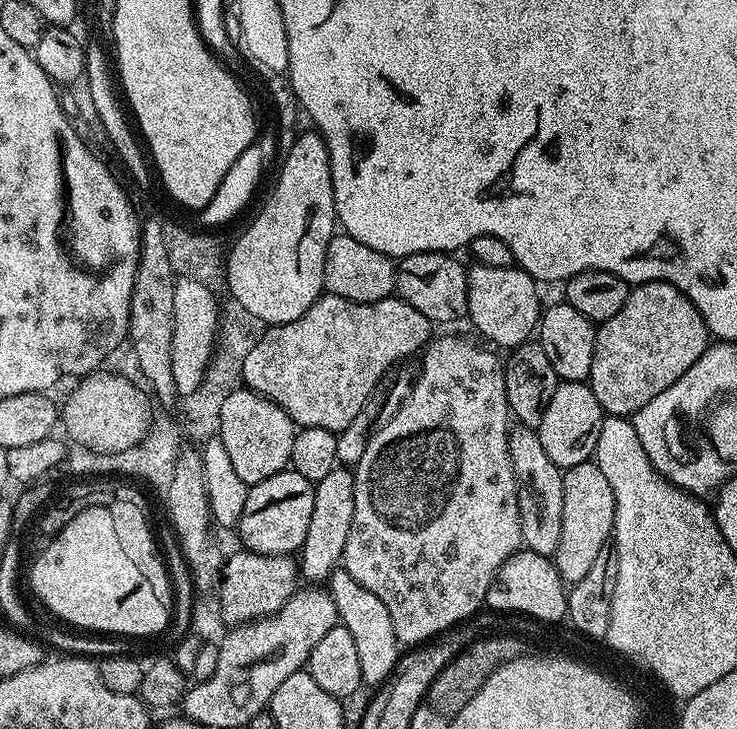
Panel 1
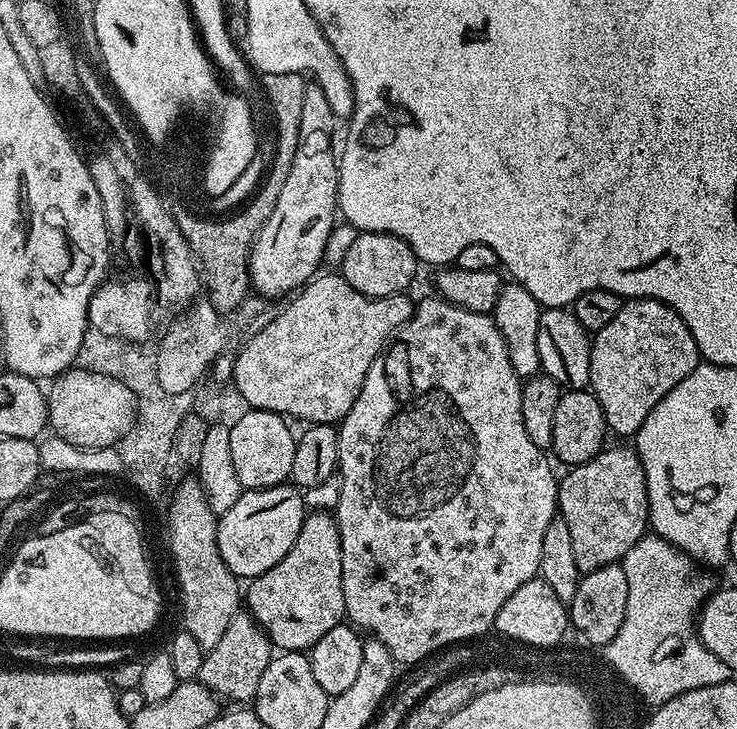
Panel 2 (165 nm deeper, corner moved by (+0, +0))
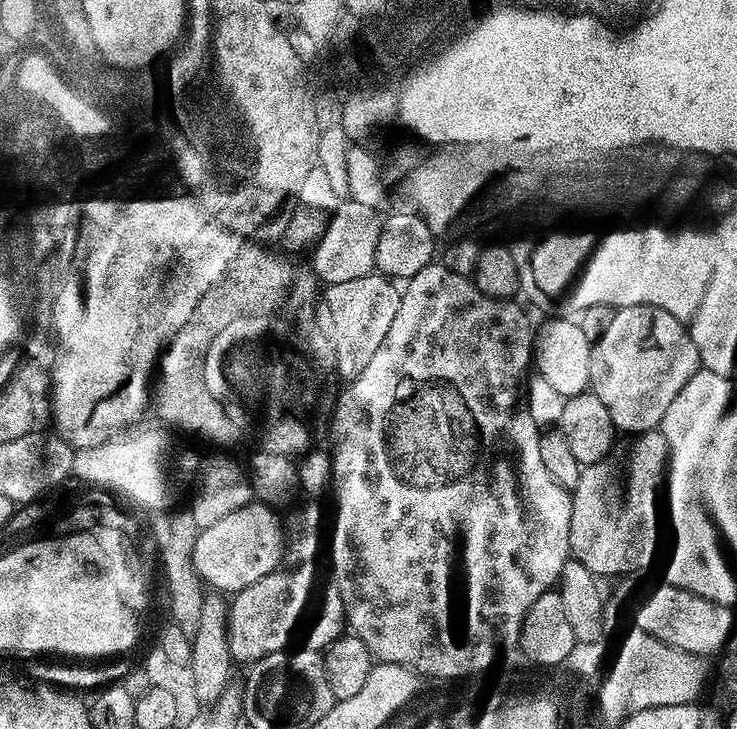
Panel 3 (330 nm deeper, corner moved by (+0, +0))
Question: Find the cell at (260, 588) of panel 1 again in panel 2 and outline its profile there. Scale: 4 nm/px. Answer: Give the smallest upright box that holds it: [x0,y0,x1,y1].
[198,610,274,701]

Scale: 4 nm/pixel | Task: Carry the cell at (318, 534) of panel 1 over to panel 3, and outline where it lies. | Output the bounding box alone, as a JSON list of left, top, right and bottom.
[228,563,346,666]

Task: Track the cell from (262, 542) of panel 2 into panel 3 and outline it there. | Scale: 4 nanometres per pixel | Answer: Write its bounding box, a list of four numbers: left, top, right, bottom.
[192,502,284,594]

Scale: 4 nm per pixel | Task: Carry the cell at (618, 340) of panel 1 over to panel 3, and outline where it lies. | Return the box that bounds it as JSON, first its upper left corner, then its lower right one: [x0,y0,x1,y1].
[588,306,702,434]

